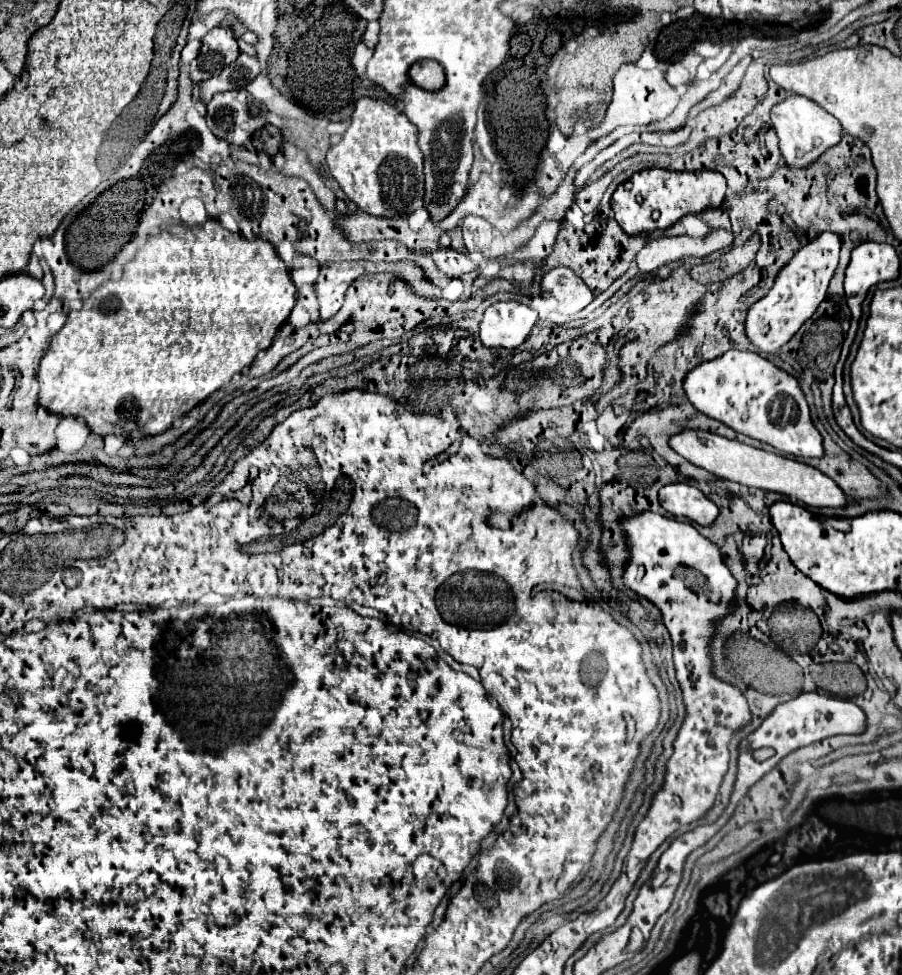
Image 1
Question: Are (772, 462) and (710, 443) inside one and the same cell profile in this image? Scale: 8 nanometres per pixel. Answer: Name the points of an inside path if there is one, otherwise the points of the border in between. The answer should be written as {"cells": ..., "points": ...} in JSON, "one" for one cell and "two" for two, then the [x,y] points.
{"cells":"one","points":[[730,453]]}

